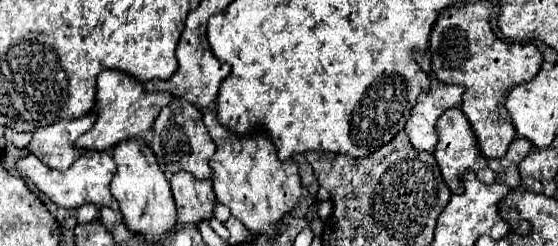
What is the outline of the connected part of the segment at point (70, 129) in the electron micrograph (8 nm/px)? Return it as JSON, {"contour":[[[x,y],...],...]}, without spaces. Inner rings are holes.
{"contour":[[[86,114],[78,120],[62,120],[58,124],[38,128],[32,134],[28,152],[38,156],[46,166],[56,170],[66,170],[80,156],[74,148],[74,142],[94,126],[94,114]]]}

